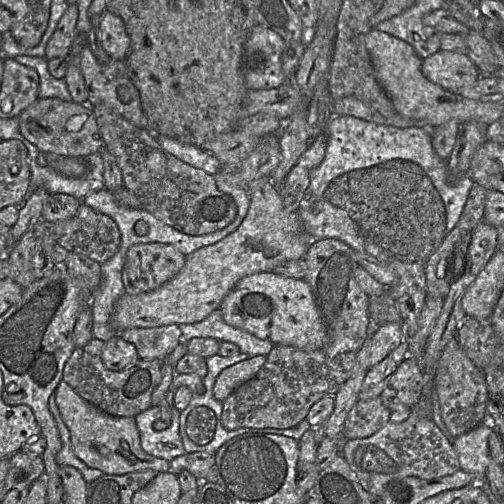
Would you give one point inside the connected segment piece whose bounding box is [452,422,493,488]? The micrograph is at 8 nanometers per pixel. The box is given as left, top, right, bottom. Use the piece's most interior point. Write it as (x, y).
(472, 449)

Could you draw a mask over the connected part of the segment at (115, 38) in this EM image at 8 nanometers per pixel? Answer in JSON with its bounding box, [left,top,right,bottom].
[99,11,131,60]

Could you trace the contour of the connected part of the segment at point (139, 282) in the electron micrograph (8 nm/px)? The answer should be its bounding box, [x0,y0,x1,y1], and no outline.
[122,244,186,295]

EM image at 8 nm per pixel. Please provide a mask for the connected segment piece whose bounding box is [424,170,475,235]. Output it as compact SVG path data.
M426 170L424 172L443 201L446 215L446 234L448 235L448 232L459 222L469 192L475 183L469 175L463 176L456 183L450 183L448 176L433 176Z

